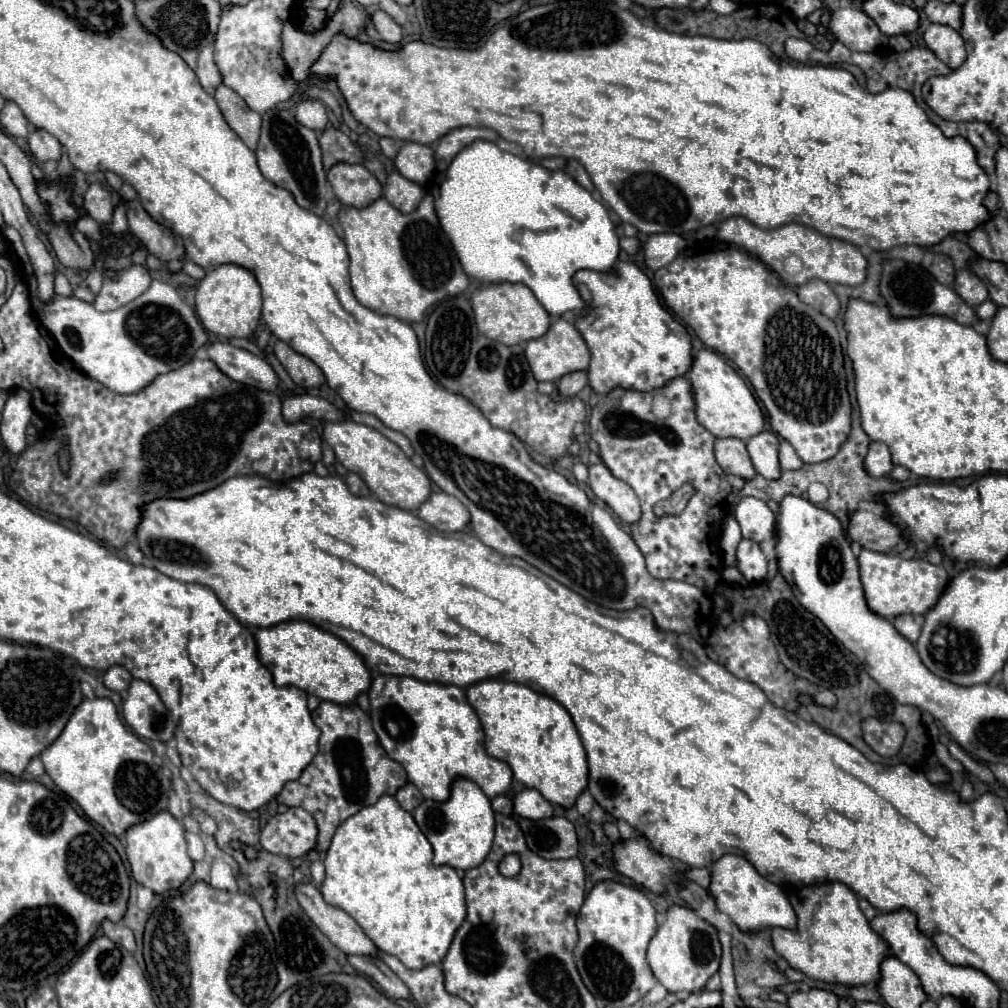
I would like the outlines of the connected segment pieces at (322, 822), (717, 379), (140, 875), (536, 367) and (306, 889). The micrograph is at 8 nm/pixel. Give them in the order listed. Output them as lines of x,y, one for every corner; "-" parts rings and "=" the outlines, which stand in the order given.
324,700
324,702
320,702
320,706
316,710
312,710
312,720
322,732
320,734
320,750
312,758
312,762
304,768
300,778
294,782
288,782
282,788
282,792
276,796
276,800
286,806
302,806
304,810
308,810
314,816
316,826
318,826
316,850
326,852
330,846
330,840
334,836
334,830
346,818
354,816
364,806
374,804
382,794
390,794
390,796
396,794
396,790
406,784
406,772
398,762
394,762
392,758
386,756
384,748
380,746
380,742
372,730
372,724
366,722
366,712
360,710
358,704
336,704
336,702
=
702,348
700,352
696,352
686,378
692,384
696,418
716,438
734,436
740,440
748,440
750,436
762,432
764,416
762,416
760,406
756,404
744,378
720,354
716,354
714,350
708,350
708,348
=
160,812
156,816
132,828
126,832
126,856
132,868
132,878
140,884
150,888
154,894
164,894
168,890
180,888
188,876
194,870
194,862
190,860
186,852
186,838
184,838
184,826
170,814
=
556,318
544,336
534,338
526,344
526,360
538,382
542,382
542,380
558,382
564,374
570,374
576,370
588,370
590,352
588,352
584,338
576,330
576,326
568,318
=
296,884
294,894
308,918
312,918
312,922
316,922
316,926
320,926
320,930
324,930
324,934
328,934
328,938
344,950
344,954
376,956
376,946
364,930
344,910
326,904
314,884

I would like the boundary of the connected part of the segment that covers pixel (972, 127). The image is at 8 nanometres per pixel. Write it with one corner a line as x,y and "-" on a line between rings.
966,122
964,138
974,146
978,152
978,162
986,170
988,176
994,174
994,154
1000,148
998,134
986,122

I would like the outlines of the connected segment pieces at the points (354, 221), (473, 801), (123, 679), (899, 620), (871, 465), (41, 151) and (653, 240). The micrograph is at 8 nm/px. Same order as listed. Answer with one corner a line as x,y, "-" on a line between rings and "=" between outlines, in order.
430,194
410,214
400,214
384,198
378,198
362,210
342,210
338,222
350,254
354,296
362,306
378,314
394,316
408,324
422,322
434,304
462,294
470,284
448,236
438,224
=
456,778
452,782
448,800
424,800
416,806
412,816
434,848
434,866
448,864
456,870
470,870
482,864
492,848
494,810
490,806
490,798
468,778
=
110,666
104,672
104,686
114,692
124,694
128,690
130,682
132,682
132,674
124,666
=
902,614
902,616
896,616
896,618
894,618
894,628
896,628
906,640
910,640
912,644
914,644
916,638
920,636
922,624
924,624
924,616
=
870,442
870,450
868,450
868,456
864,460
864,466
866,466
866,472
872,478
890,474
894,464
892,464
892,458
890,458
888,446
884,442
=
34,130
28,136
28,146
30,146
30,152
40,162
58,160
60,158
60,142
52,134
48,134
46,130
=
652,234
644,244
644,264
650,270
668,266
684,248
688,240
680,234

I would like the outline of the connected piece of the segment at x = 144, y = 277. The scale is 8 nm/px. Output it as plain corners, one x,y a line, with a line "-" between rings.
130,266
126,270
120,270
120,278
118,280
104,280
100,294
96,296
96,310
100,312
108,312
108,310
116,310
132,300
136,300
140,294
144,294
144,290
148,290
150,286
150,274
144,266

